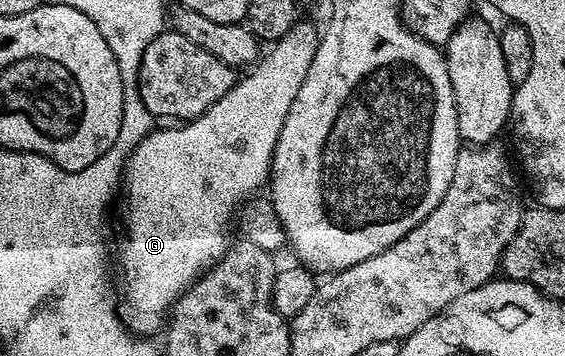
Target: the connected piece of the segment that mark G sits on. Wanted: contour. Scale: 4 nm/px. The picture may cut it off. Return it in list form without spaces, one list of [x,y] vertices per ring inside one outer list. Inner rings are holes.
[[[302,20],[295,23],[291,28],[291,32],[287,32],[282,38],[276,39],[276,41],[270,45],[273,47],[271,47],[266,54],[264,51],[264,53],[260,55],[256,65],[246,73],[250,74],[247,75],[242,82],[241,79],[234,81],[233,87],[227,92],[227,96],[223,96],[218,102],[211,104],[211,108],[207,108],[207,112],[203,112],[198,118],[190,118],[182,121],[180,124],[170,125],[173,126],[170,130],[155,128],[136,148],[133,149],[132,156],[130,156],[128,162],[125,163],[123,185],[119,194],[121,197],[120,202],[122,201],[121,226],[125,229],[125,239],[121,242],[121,270],[125,273],[123,321],[126,327],[128,327],[134,335],[149,336],[152,335],[152,330],[159,329],[158,331],[160,331],[174,303],[177,302],[181,295],[184,294],[185,291],[205,273],[205,271],[211,269],[211,267],[213,267],[213,265],[225,254],[225,251],[229,249],[231,245],[231,237],[229,238],[229,221],[231,221],[232,218],[234,221],[239,207],[249,202],[249,200],[260,191],[257,189],[259,189],[261,185],[261,189],[266,185],[267,179],[269,178],[269,166],[273,162],[273,149],[279,140],[279,132],[283,128],[283,120],[287,120],[287,112],[295,100],[299,88],[303,88],[303,80],[307,80],[307,68],[311,68],[311,60],[315,60],[318,41],[318,27],[313,27],[312,24],[309,23],[309,20]]]

